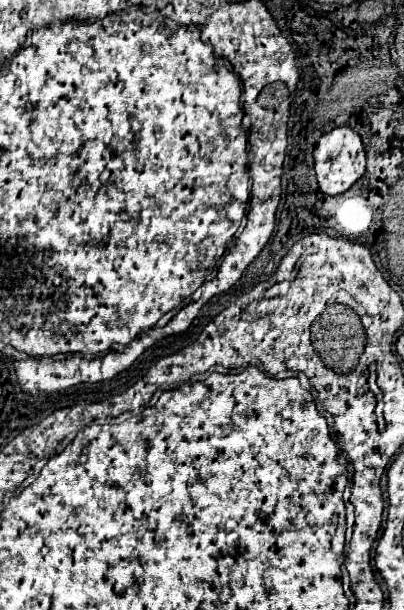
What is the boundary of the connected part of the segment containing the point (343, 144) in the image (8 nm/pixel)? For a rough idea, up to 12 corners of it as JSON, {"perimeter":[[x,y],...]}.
{"perimeter":[[349,126],[314,150],[324,194],[346,192],[366,171],[364,144]]}

